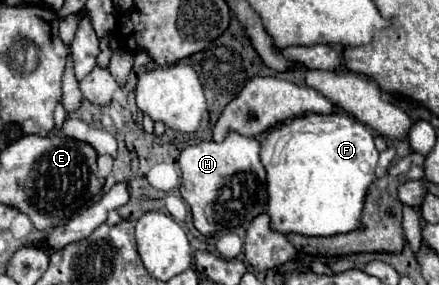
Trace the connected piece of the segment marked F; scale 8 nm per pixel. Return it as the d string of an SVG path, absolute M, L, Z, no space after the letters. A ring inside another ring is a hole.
M306 114L306 116L298 116L294 120L288 120L284 124L280 124L278 128L272 128L264 140L262 140L262 148L260 148L260 160L268 172L266 176L266 190L268 190L268 216L270 216L270 228L274 232L280 234L290 234L290 232L298 232L300 236L336 236L338 232L354 232L354 228L362 226L362 208L368 196L368 188L370 184L376 180L376 162L378 162L378 150L374 146L374 138L372 138L372 130L358 122L354 116L350 114Z

